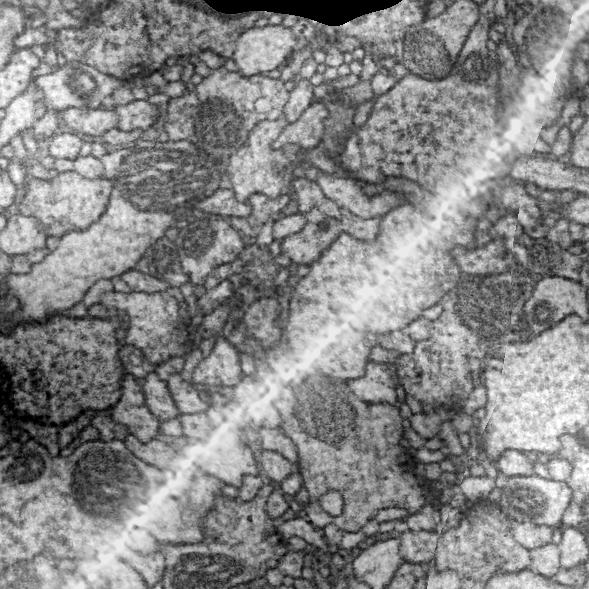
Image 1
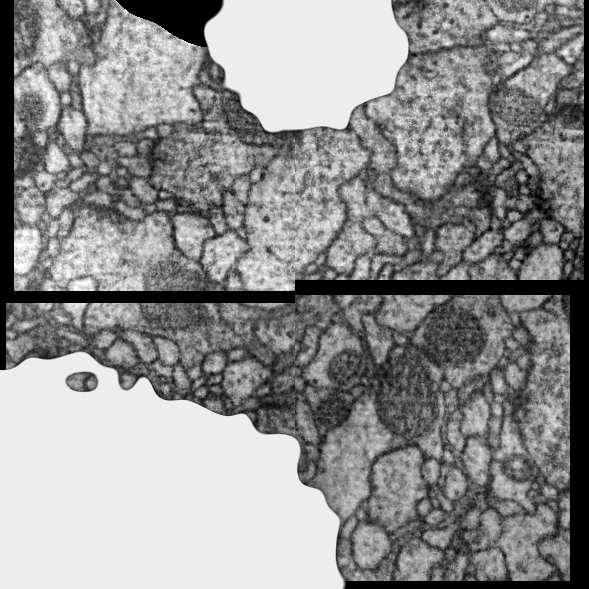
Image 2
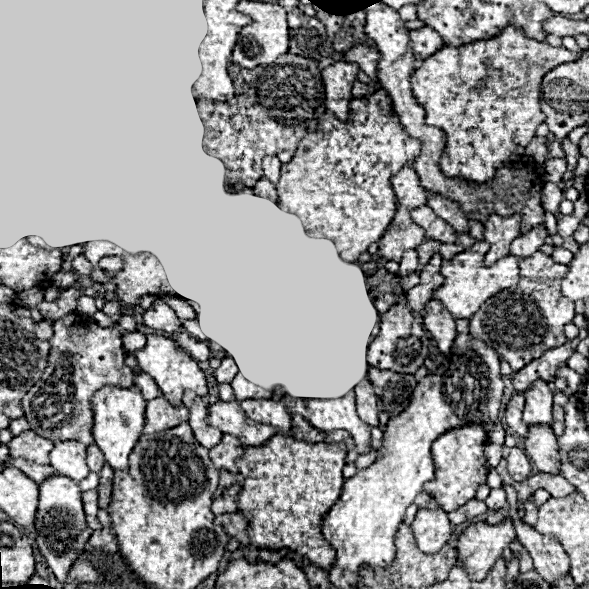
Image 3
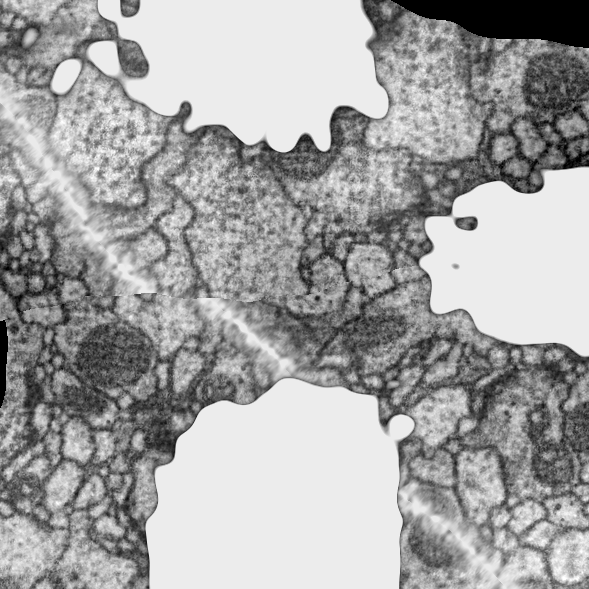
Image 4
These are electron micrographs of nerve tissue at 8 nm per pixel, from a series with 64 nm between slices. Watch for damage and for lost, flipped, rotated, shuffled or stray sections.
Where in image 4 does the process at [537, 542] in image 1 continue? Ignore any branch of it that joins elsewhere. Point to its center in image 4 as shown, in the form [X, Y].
[555, 162]

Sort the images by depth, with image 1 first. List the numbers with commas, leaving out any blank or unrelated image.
1, 2, 3, 4

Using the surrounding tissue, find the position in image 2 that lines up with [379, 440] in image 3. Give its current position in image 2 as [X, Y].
[318, 458]

